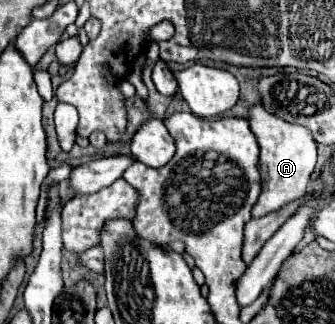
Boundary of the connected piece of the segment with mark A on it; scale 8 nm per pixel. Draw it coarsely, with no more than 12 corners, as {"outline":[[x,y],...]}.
{"outline":[[248,109],[260,145],[260,218],[306,193],[318,155],[306,127]]}

